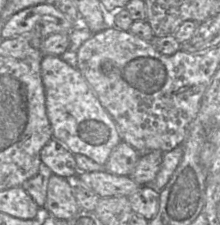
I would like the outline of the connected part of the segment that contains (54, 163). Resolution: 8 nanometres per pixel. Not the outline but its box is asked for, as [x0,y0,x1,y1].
[41,138,78,178]

